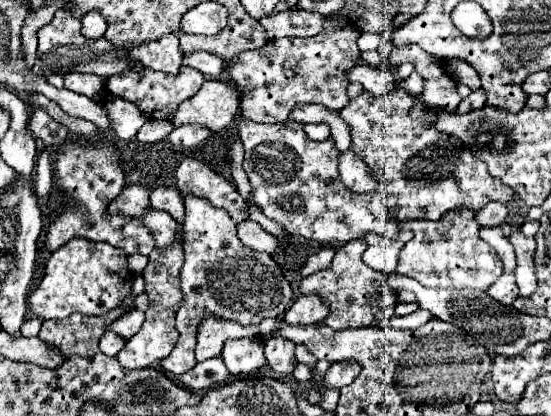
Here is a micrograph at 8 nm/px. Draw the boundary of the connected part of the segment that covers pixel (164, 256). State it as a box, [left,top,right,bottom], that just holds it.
[116,240,182,368]

